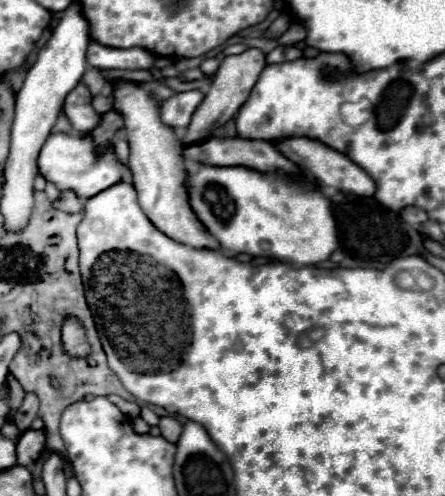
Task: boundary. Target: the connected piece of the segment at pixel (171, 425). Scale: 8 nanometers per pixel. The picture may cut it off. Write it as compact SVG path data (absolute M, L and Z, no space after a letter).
M170 415L160 417L158 427L160 427L162 437L168 439L170 443L176 443L178 441L178 435L182 433L182 425L174 417L170 417Z

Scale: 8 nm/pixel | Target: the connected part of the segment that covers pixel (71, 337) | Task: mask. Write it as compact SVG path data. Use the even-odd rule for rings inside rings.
M70 317L64 321L62 327L62 343L64 343L64 351L72 357L86 357L90 347L84 339L84 327L82 323L78 323L78 319Z

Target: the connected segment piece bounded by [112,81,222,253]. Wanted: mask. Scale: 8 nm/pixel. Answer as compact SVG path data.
M118 81L114 91L114 109L124 115L124 131L130 143L128 167L132 171L132 183L138 193L138 203L146 217L170 239L194 247L194 249L212 249L222 253L220 243L202 227L200 219L194 215L188 203L188 191L184 185L186 179L186 161L182 157L182 143L172 127L166 127L158 115L158 103L150 93L130 81Z

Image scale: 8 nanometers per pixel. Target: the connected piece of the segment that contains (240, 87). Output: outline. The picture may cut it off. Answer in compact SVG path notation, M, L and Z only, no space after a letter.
M254 47L246 49L240 55L228 55L228 57L224 57L224 61L220 63L218 71L214 73L212 85L210 85L204 101L198 105L198 109L192 115L192 121L190 121L186 137L184 137L184 145L186 143L196 143L198 139L206 139L206 135L212 135L212 131L216 127L220 127L228 119L232 119L238 113L238 109L242 107L242 103L248 99L254 83L258 81L260 71L264 67L266 67L264 53L260 49L254 49Z

